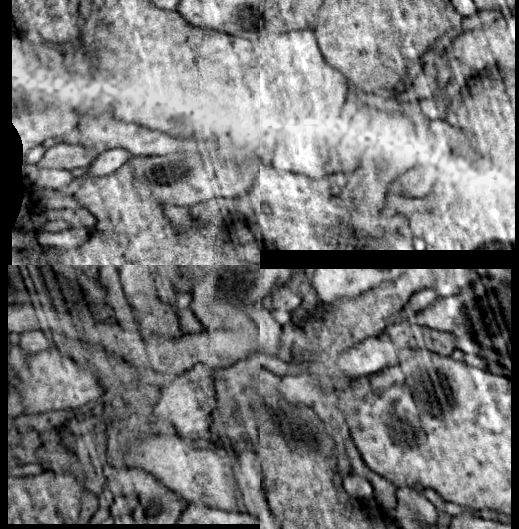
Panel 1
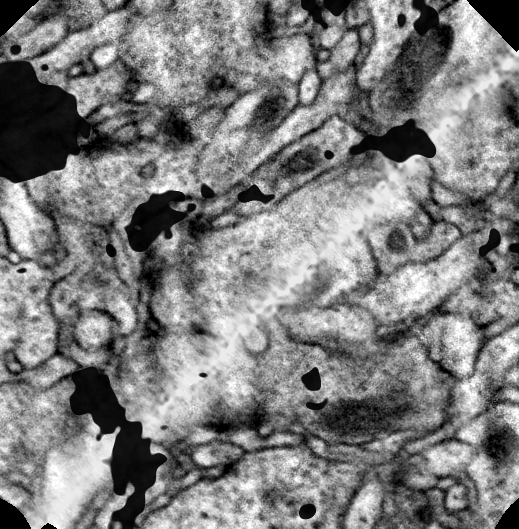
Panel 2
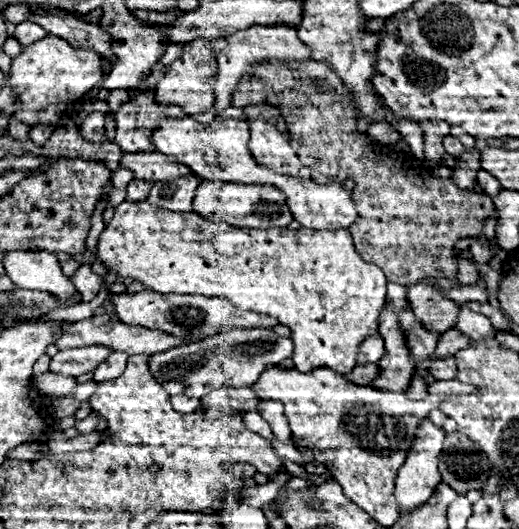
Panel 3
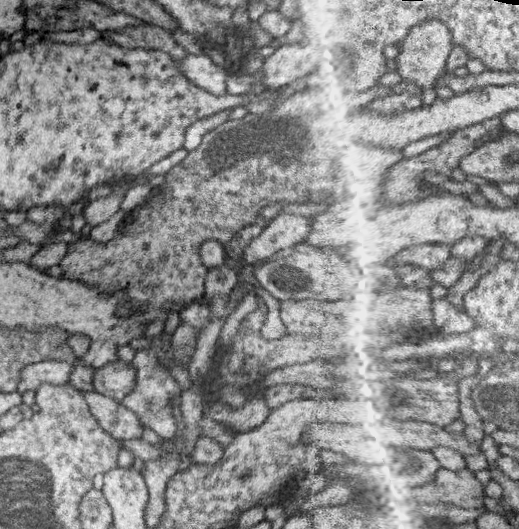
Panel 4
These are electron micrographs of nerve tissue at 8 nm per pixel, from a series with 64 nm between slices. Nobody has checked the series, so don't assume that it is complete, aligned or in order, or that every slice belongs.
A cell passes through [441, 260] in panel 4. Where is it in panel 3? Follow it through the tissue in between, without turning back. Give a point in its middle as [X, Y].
[152, 167]

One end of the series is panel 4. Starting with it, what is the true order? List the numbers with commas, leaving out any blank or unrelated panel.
4, 2, 1, 3

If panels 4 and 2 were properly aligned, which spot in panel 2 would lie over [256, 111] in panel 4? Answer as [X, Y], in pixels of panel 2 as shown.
[391, 438]

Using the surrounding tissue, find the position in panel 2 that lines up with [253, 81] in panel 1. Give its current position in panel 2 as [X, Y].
[250, 260]

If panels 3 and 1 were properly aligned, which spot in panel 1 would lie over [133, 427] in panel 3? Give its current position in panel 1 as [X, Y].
[121, 227]

